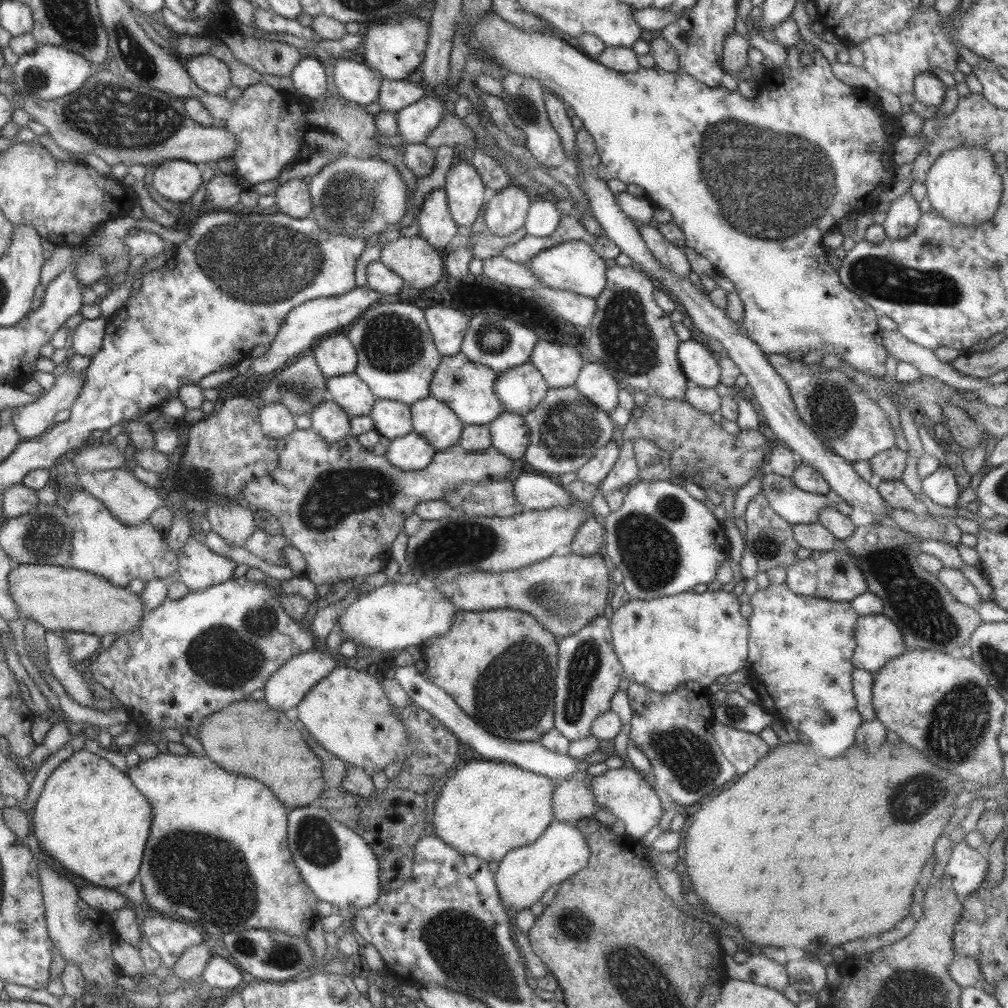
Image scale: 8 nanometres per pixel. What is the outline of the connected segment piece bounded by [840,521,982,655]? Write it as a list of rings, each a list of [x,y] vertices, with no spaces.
[[[890,521],[876,524],[869,523],[859,526],[851,536],[840,542],[846,546],[848,553],[856,560],[857,568],[860,568],[866,584],[866,591],[881,598],[883,608],[881,614],[885,614],[893,624],[897,625],[905,644],[905,650],[916,649],[933,650],[945,654],[957,654],[958,650],[971,637],[971,633],[982,623],[977,611],[970,606],[965,606],[953,598],[953,595],[939,582],[936,575],[923,570],[917,562],[916,556],[920,553],[915,548],[916,542],[921,542],[918,536],[898,534],[898,529]]]

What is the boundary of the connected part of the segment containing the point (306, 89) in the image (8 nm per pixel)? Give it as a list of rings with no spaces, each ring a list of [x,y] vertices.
[[[302,55],[290,74],[293,88],[309,99],[321,99],[326,94],[325,70],[317,56]]]

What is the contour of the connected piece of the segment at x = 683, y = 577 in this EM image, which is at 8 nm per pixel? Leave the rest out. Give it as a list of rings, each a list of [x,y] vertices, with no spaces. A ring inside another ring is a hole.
[[[667,480],[635,481],[628,485],[621,506],[609,512],[601,524],[604,528],[602,554],[622,573],[621,586],[629,598],[651,600],[690,591],[695,584],[709,584],[715,580],[719,565],[729,557],[729,541],[722,522],[701,501],[693,499],[683,487]]]

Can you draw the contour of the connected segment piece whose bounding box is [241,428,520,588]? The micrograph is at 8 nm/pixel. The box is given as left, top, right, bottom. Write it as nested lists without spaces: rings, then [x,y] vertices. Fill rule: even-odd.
[[[295,429],[287,436],[276,439],[277,466],[262,477],[249,481],[241,491],[249,504],[267,511],[281,526],[281,536],[289,540],[302,553],[306,562],[301,577],[313,582],[315,588],[321,584],[330,587],[346,578],[367,576],[381,571],[390,557],[391,542],[403,530],[403,521],[414,513],[417,503],[437,500],[443,491],[454,489],[459,482],[491,482],[505,479],[505,474],[515,473],[519,462],[503,456],[493,448],[469,452],[461,446],[453,445],[436,452],[431,462],[421,470],[405,471],[389,464],[385,456],[375,456],[370,448],[365,448],[355,440],[355,435],[347,435],[335,443],[325,442],[313,429]]]

